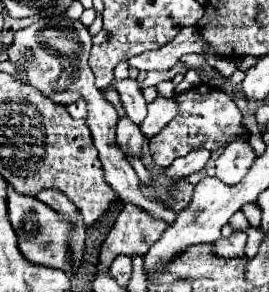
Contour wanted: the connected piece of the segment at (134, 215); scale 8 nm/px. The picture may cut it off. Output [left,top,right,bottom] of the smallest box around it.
[98,204,164,272]

